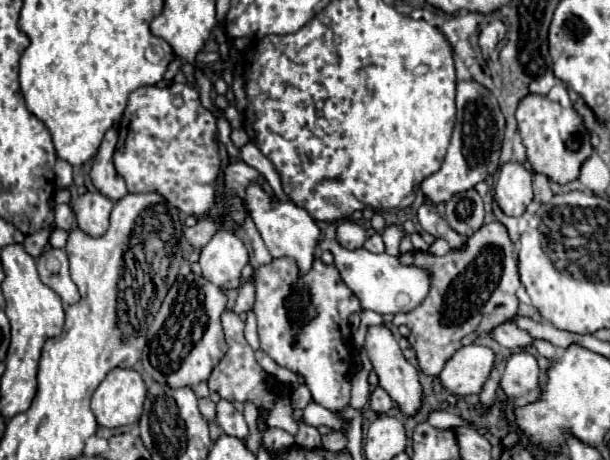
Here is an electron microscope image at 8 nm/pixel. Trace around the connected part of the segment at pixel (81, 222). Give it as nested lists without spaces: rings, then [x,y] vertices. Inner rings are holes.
[[[89,191],[85,195],[79,195],[71,207],[77,217],[77,225],[81,231],[85,231],[91,237],[101,237],[109,227],[109,215],[113,209],[113,201],[101,195],[99,191]]]

